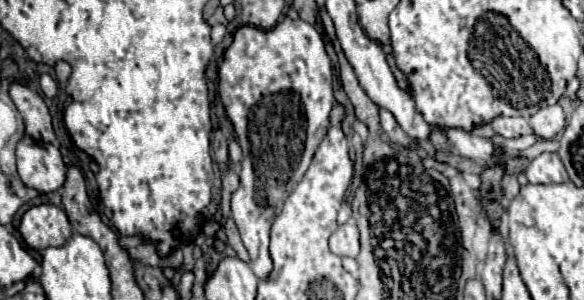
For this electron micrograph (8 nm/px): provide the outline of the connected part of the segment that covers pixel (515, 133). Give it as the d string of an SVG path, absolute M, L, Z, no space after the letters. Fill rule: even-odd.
M498 116L490 122L490 126L494 128L496 134L504 136L504 138L518 138L524 134L534 134L534 130L530 130L530 124L526 118L506 118L506 116Z

